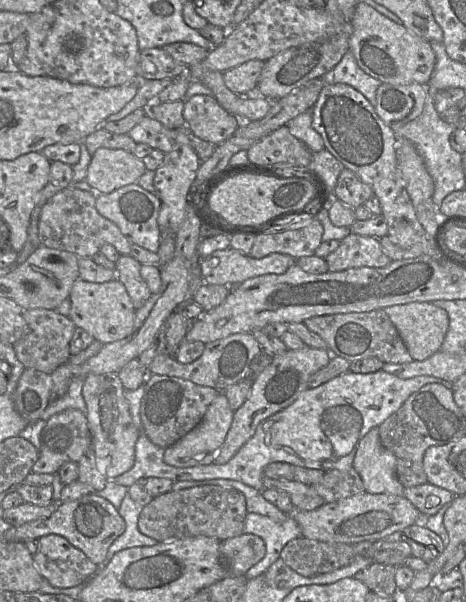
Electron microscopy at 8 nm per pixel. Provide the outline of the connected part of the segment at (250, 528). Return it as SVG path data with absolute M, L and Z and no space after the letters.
M247 512L243 531L243 534L259 536L264 541L266 550L265 556L247 571L247 580L264 573L280 558L284 546L301 536L301 529L291 515L283 523L276 523L267 516Z

